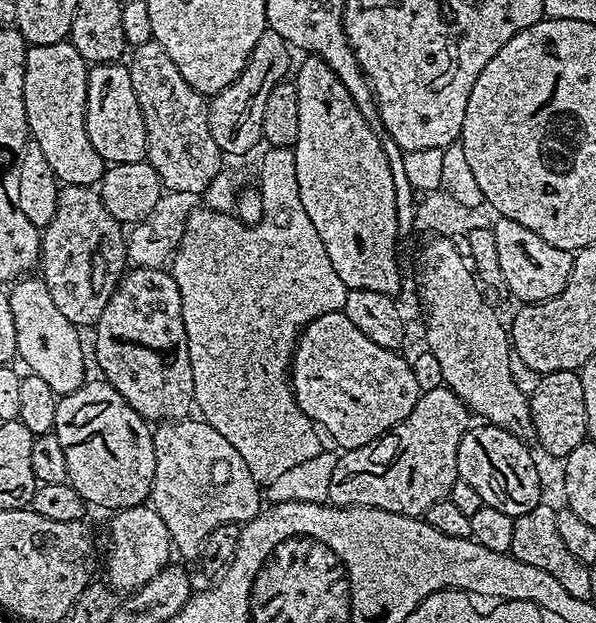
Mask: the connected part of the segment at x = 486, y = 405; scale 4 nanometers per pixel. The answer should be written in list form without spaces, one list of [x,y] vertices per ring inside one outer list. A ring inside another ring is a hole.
[[[436,235],[428,240],[417,254],[415,282],[426,316],[425,346],[438,359],[444,385],[486,423],[507,429],[521,439],[532,439],[536,432],[529,399],[511,370],[512,345],[506,325],[484,296],[464,253],[455,246],[456,241]]]

